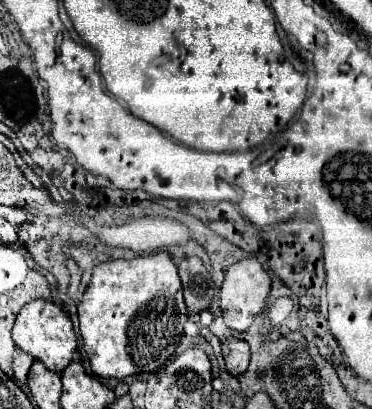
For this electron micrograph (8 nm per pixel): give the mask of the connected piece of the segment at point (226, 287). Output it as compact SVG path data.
M243 258L243 260L235 262L233 266L229 266L225 270L225 280L221 284L221 294L219 294L221 314L223 314L225 324L231 330L239 330L239 332L249 328L249 324L255 320L255 316L261 314L261 310L265 308L269 290L271 290L271 278L257 258Z

